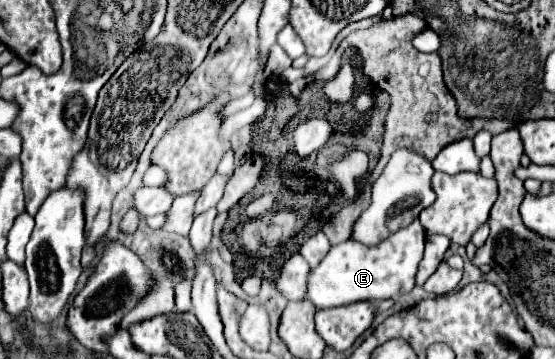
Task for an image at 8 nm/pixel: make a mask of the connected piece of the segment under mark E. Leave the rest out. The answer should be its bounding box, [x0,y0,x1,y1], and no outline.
[306,220,424,310]

